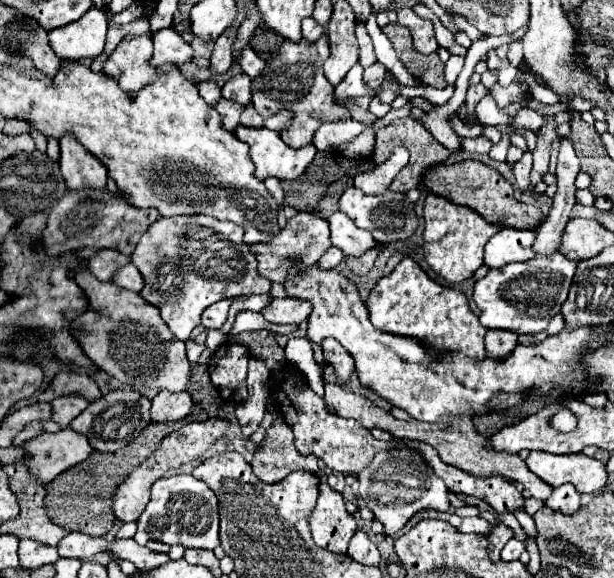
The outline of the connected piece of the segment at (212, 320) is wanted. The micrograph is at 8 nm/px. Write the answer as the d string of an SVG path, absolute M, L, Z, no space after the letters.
M223 300L223 302L217 302L217 304L209 306L209 310L203 312L203 322L201 322L201 324L203 324L207 330L211 330L211 328L221 328L221 326L225 324L225 320L227 320L227 312L229 312L231 302L233 302L233 300Z

